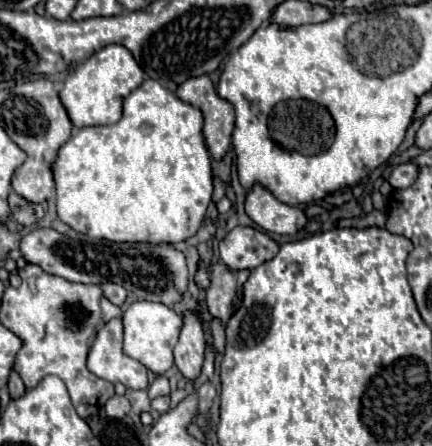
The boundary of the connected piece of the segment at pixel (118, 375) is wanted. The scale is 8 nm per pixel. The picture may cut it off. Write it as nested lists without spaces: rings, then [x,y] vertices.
[[[113,318],[99,330],[89,356],[87,368],[109,382],[121,382],[127,388],[147,388],[147,368],[123,352],[123,322]]]

